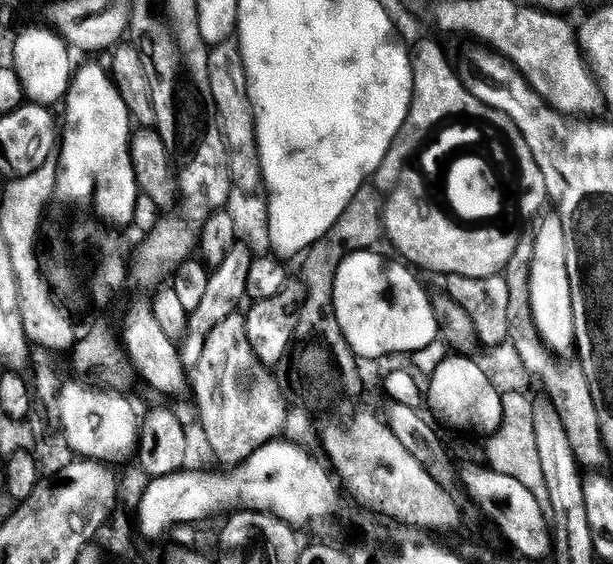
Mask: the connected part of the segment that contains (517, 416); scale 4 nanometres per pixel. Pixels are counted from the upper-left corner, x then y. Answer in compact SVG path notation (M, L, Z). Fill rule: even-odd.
M524 392L502 394L503 416L501 426L488 439L486 450L487 465L494 471L513 478L527 488L541 505L547 505L547 486L544 484L543 468L540 463L540 452L537 451L534 402Z

